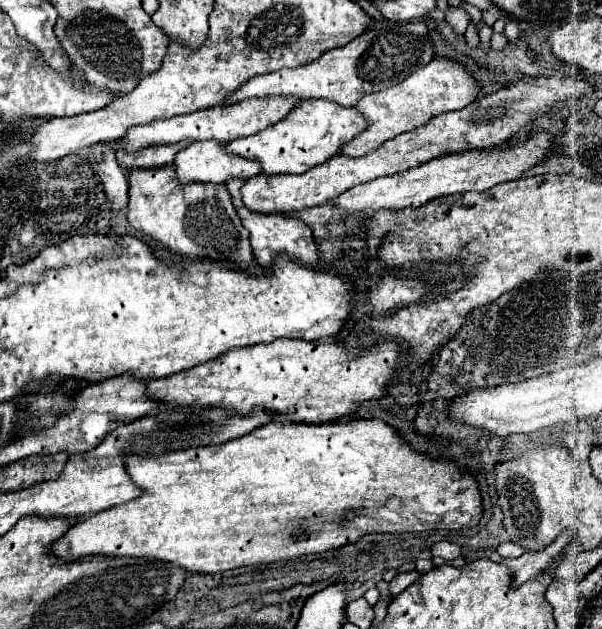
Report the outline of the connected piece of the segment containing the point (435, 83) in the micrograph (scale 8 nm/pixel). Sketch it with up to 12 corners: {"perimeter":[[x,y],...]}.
{"perimeter":[[433,58],[355,108],[369,126],[339,154],[465,108],[479,86],[461,64]]}

